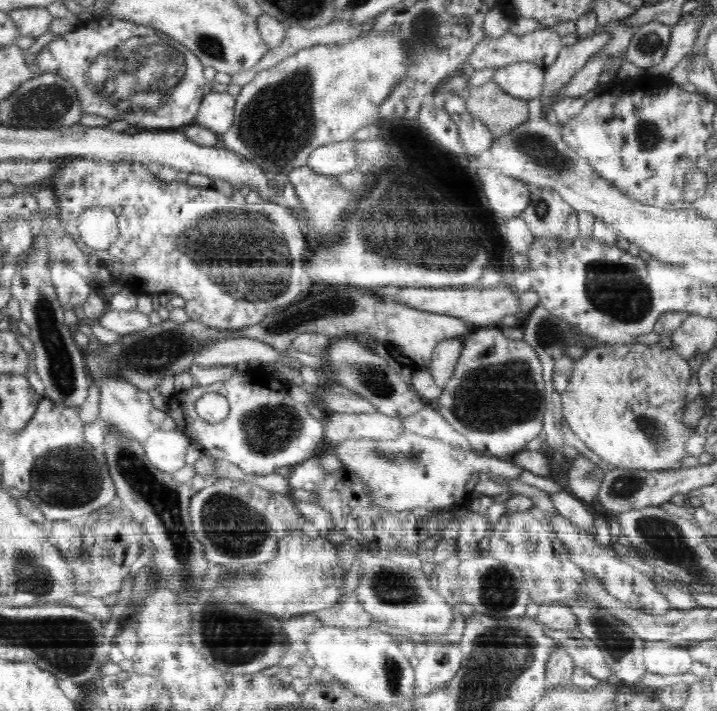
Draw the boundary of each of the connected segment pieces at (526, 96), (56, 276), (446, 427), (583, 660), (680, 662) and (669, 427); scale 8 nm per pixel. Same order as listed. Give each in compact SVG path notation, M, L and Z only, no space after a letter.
M518 62L496 69L494 82L510 96L529 101L544 90L545 69L530 62Z
M52 261L50 271L51 281L62 308L68 312L76 312L78 308L83 308L88 296L94 292L88 281L63 261Z
M425 406L414 416L402 419L404 427L413 434L420 435L427 439L437 439L452 447L471 446L471 444L456 432L446 419L432 406Z
M545 628L546 634L554 640L558 640L564 646L566 654L573 660L576 667L585 670L592 678L596 677L601 682L606 682L612 671L608 668L600 648L588 638L580 634L578 628L574 630L560 630L554 632L551 628Z
M645 642L642 657L647 672L662 676L670 672L688 672L692 664L688 649L676 647L670 642Z
M604 344L586 350L585 357L575 362L575 371L562 393L563 417L570 430L584 442L586 448L600 459L605 469L676 471L684 468L683 460L689 456L686 442L696 429L684 423L684 409L691 368L687 359L674 348L658 344Z

